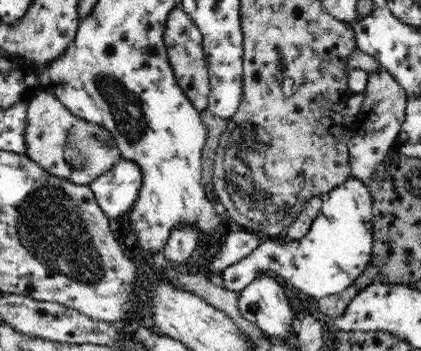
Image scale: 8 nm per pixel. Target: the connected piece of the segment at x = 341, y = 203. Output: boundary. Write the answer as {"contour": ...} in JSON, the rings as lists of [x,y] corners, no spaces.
{"contour":[[[350,177],[343,184],[321,196],[321,212],[313,220],[309,232],[299,240],[285,237],[262,242],[251,252],[227,268],[218,281],[232,291],[251,284],[259,272],[273,270],[286,283],[315,300],[349,288],[370,266],[373,252],[373,197],[366,182]]]}

